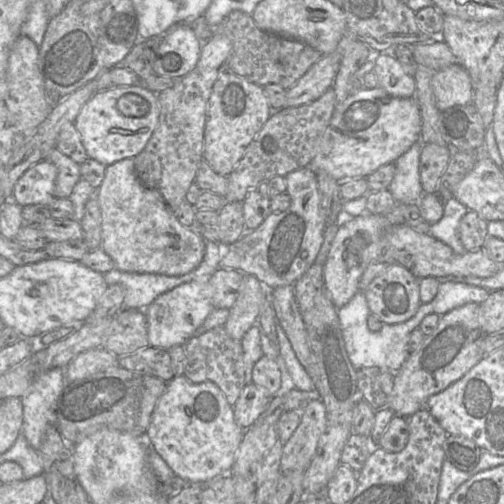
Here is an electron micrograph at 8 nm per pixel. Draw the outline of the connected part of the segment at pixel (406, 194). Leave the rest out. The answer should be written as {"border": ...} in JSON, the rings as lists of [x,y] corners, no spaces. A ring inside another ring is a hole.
{"border":[[[415,142],[395,162],[395,175],[388,187],[397,203],[415,203],[424,194],[419,176],[422,142]]]}

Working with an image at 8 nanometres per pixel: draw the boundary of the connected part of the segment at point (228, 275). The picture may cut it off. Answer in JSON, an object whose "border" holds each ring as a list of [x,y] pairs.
{"border":[[[218,268],[208,279],[213,289],[215,309],[230,309],[236,302],[244,274],[234,269]]]}

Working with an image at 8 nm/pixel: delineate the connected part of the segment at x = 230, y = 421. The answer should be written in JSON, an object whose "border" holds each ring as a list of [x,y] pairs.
{"border":[[[174,376],[159,398],[147,429],[148,443],[166,462],[174,475],[188,484],[203,482],[231,470],[244,429],[234,419],[233,407],[220,388],[211,381],[193,383],[184,376]]]}

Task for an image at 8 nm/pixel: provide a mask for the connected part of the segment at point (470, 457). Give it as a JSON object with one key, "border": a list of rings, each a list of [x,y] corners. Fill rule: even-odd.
{"border":[[[448,435],[443,449],[445,458],[462,471],[472,470],[480,459],[481,449],[464,436]]]}

